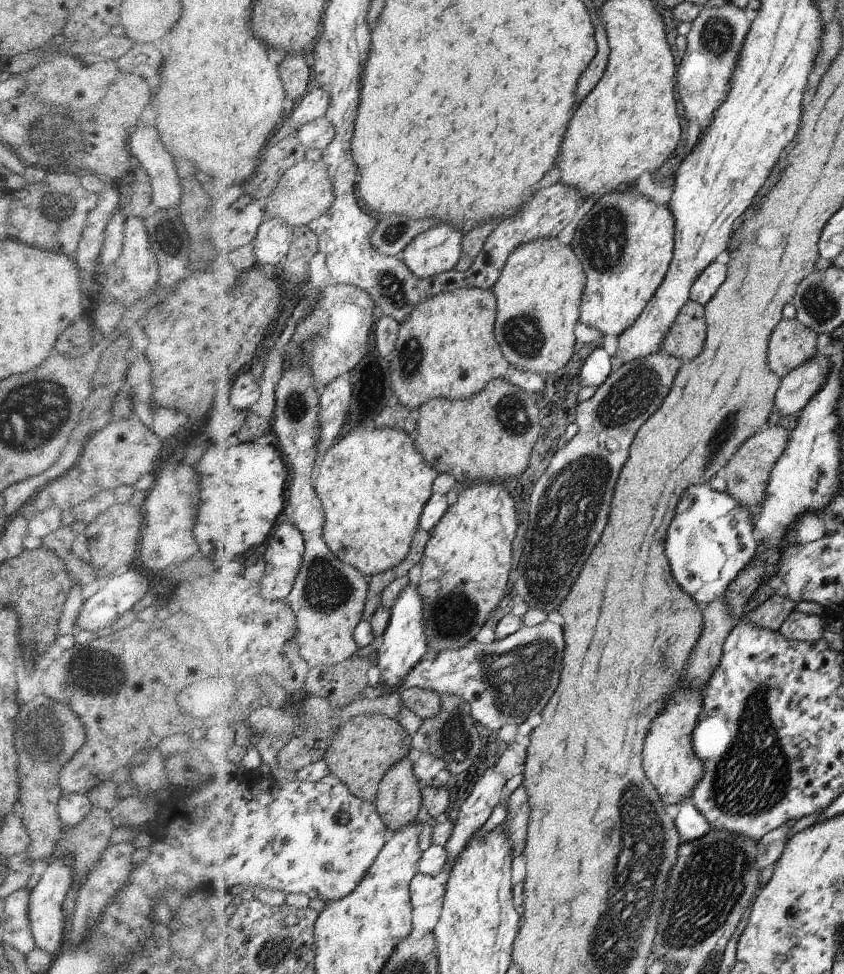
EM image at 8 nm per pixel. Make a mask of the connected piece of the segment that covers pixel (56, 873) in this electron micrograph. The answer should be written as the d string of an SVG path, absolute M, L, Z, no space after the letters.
M56 858L48 864L46 872L29 895L29 922L37 948L42 948L51 955L60 953L64 934L65 916L62 904L72 883L72 860L74 858Z

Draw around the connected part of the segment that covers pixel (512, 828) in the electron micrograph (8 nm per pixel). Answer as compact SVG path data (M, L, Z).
M522 786L516 788L508 799L508 804L505 807L508 815L505 820L506 824L508 824L510 840L514 844L514 858L516 858L516 856L522 854L525 848L526 824L528 824L530 806L526 802L526 790Z

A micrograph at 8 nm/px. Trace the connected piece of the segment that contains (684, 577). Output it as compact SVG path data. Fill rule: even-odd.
M707 484L692 486L682 504L678 504L678 516L670 526L670 540L666 540L666 556L674 564L674 578L685 592L705 609L725 594L732 580L740 574L756 555L757 540L751 514L742 502L726 492L718 492Z

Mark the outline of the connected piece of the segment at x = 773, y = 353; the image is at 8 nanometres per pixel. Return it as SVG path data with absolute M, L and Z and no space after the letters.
M782 318L770 338L768 364L782 378L812 360L818 352L817 334L796 318Z

